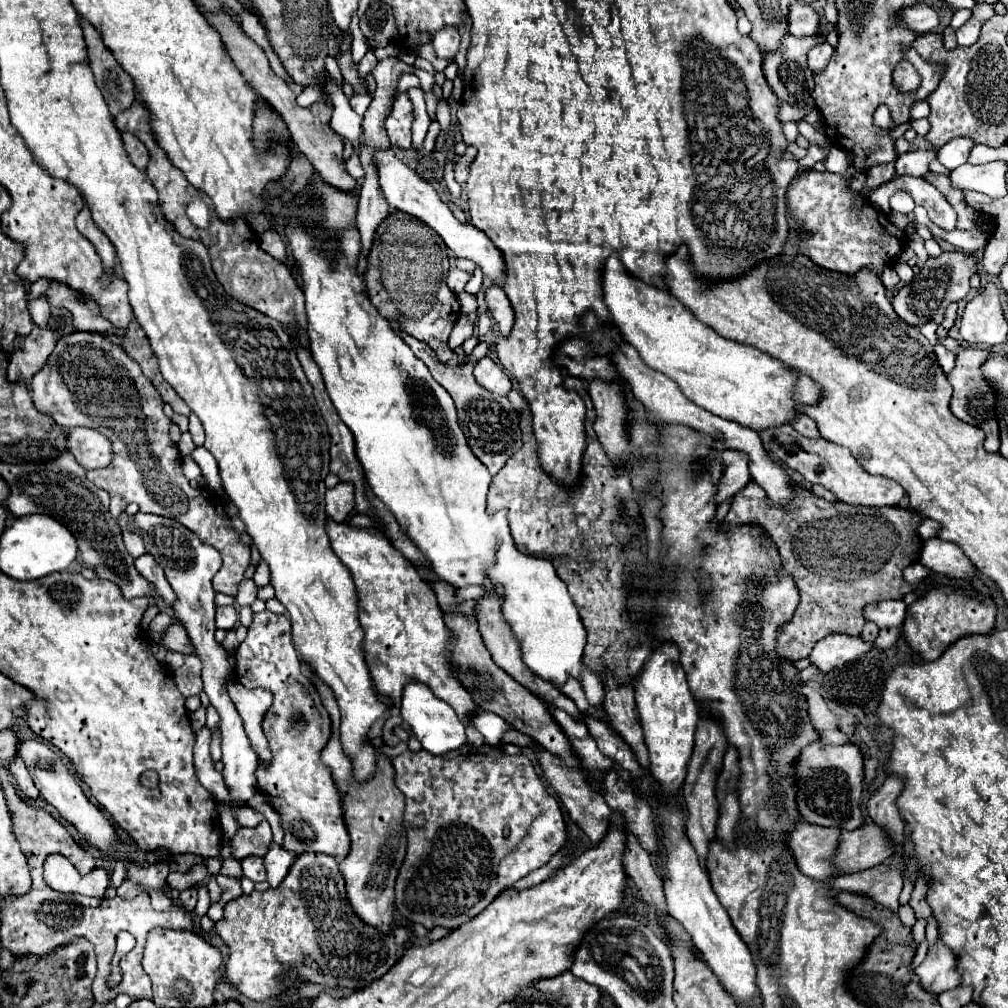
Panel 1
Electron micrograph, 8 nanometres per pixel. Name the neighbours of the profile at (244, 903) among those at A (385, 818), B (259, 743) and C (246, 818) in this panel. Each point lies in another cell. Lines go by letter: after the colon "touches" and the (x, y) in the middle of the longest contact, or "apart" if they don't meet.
A: touches (354, 909)
B: apart
C: apart

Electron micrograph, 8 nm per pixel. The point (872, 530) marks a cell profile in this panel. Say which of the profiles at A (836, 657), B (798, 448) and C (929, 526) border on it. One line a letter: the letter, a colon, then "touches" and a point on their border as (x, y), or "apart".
A: touches (831, 634)
B: touches (867, 506)
C: touches (918, 531)

